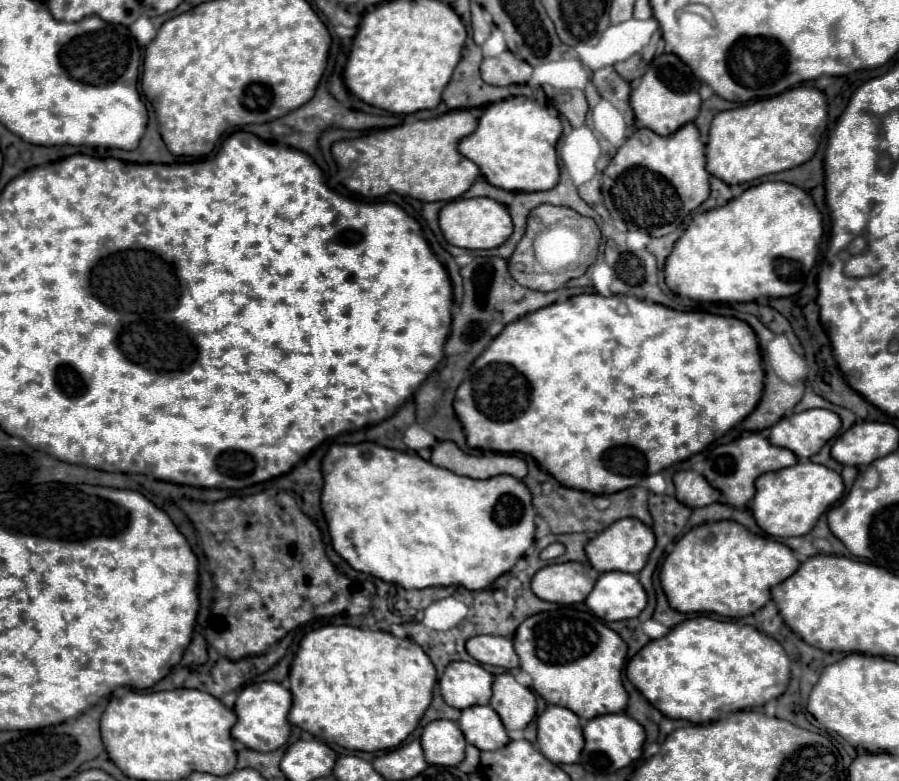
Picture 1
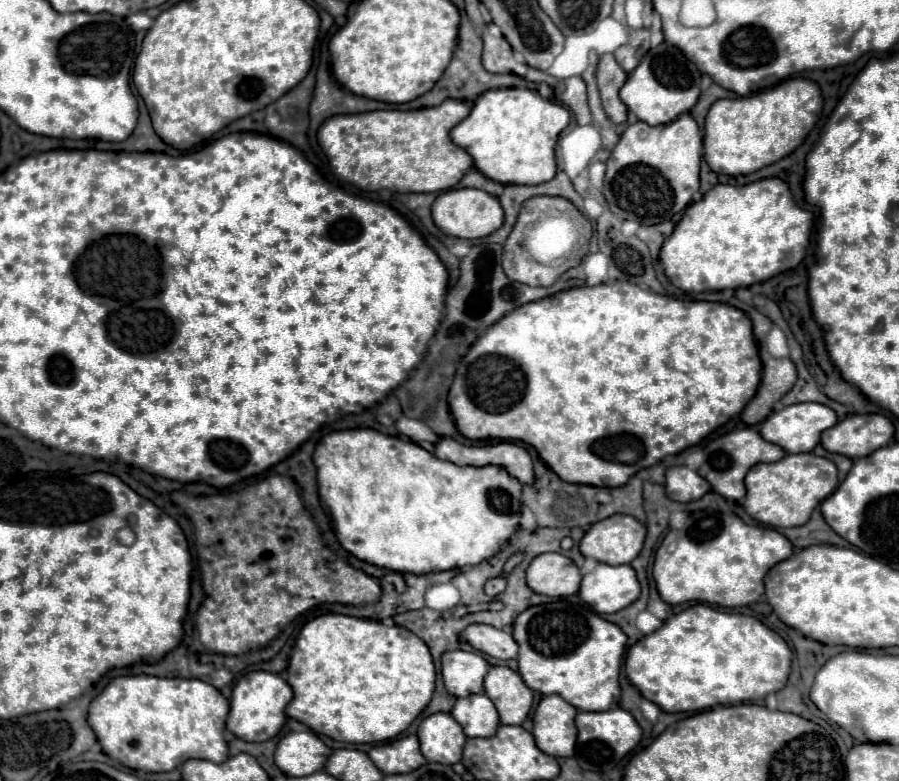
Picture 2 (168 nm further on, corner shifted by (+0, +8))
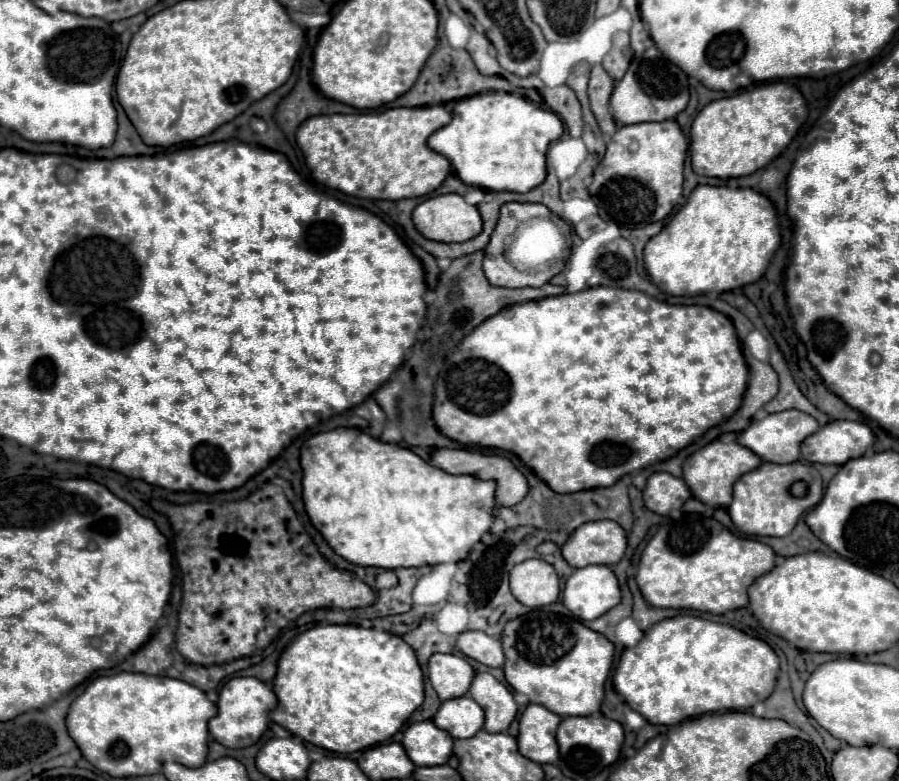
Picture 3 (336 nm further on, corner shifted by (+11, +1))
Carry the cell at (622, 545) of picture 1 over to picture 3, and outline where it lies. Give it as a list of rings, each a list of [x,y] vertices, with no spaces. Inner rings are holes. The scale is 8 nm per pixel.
[[[596,520],[582,524],[560,548],[564,560],[572,568],[584,568],[590,564],[614,566],[622,560],[624,550],[626,532],[614,520]]]

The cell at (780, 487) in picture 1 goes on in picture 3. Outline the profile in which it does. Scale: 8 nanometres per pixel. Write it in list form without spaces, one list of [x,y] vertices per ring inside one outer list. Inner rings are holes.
[[[760,464],[754,472],[740,476],[734,484],[734,500],[728,506],[728,514],[734,526],[748,536],[788,536],[796,526],[798,518],[814,508],[822,500],[822,478],[810,464]],[[796,480],[806,480],[810,486],[808,496],[794,498],[788,494],[788,486]]]

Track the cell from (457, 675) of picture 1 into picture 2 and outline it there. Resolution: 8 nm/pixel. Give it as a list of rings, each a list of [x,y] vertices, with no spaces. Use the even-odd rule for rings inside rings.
[[[447,651],[441,659],[441,675],[445,689],[453,697],[467,697],[483,693],[483,679],[489,671],[489,663],[479,653]]]

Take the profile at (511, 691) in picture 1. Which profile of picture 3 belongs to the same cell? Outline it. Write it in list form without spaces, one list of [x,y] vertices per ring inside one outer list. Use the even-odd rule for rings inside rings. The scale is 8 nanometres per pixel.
[[[480,672],[474,676],[468,696],[482,706],[486,714],[486,732],[506,732],[510,722],[516,718],[518,706],[512,692],[488,672]]]

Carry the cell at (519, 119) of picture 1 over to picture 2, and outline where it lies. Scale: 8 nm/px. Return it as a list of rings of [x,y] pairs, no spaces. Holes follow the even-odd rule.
[[[547,84],[536,89],[502,87],[479,95],[471,115],[453,127],[451,139],[473,157],[485,177],[503,185],[539,185],[555,177],[555,143],[569,121],[569,111],[556,103]]]

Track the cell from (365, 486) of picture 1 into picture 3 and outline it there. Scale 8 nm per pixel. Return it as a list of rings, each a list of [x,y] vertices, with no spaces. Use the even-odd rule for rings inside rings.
[[[334,428],[308,438],[302,446],[300,464],[304,472],[302,498],[310,522],[328,540],[334,552],[352,564],[396,570],[458,562],[468,558],[472,546],[480,542],[480,536],[488,532],[492,524],[492,508],[496,504],[494,480],[442,472],[412,450],[376,440],[358,428]]]

